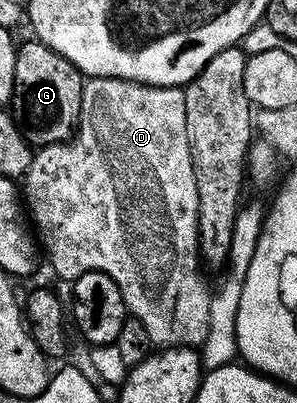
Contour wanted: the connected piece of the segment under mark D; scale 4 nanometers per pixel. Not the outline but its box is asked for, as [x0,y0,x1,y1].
[22,76,213,348]

